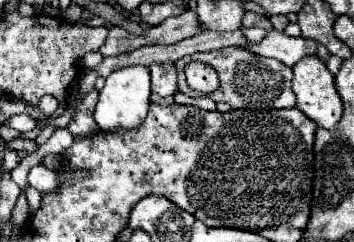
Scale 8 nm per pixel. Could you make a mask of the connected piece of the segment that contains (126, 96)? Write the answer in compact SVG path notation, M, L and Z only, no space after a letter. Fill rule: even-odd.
M142 65L136 67L124 67L118 69L114 73L110 73L106 77L106 85L100 91L96 109L94 109L94 119L100 127L100 131L108 133L108 131L116 131L116 129L138 129L148 113L148 105L150 105L150 75L148 69Z

